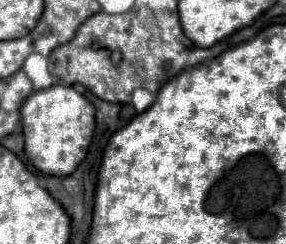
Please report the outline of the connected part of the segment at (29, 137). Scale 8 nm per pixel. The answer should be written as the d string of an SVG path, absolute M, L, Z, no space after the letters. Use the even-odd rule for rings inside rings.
M54 84L46 90L32 92L26 98L26 102L22 104L20 114L22 114L24 154L34 164L34 168L40 170L42 174L50 174L50 176L72 174L76 170L76 166L84 160L84 156L88 152L88 146L92 142L92 136L94 136L94 106L82 94L78 94L72 86Z

